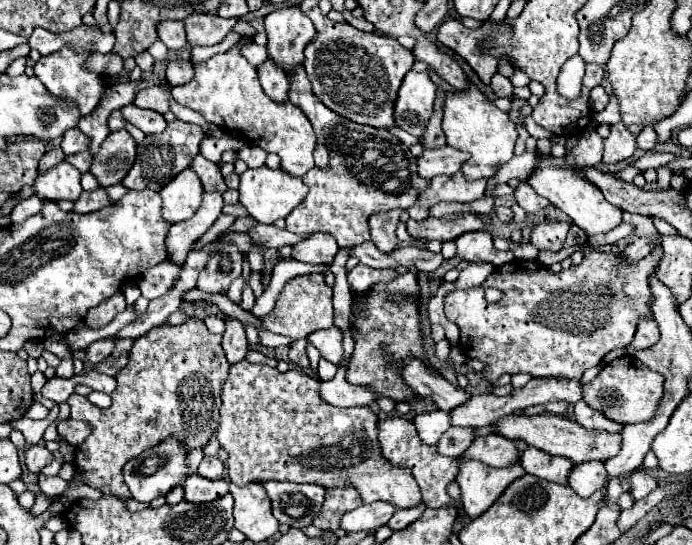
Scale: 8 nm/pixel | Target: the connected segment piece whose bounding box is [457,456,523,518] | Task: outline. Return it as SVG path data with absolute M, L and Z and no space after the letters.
M459 456L457 484L461 488L463 510L467 516L481 516L519 476L523 476L521 464L513 464L511 468L491 468L483 462L463 460L463 456Z

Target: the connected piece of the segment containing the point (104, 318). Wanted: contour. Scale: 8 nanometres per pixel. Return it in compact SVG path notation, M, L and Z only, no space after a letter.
M117 292L115 296L107 298L103 304L87 310L87 316L85 316L85 324L89 328L103 328L107 326L119 312L123 312L127 308L127 302L125 302L125 296L123 292Z

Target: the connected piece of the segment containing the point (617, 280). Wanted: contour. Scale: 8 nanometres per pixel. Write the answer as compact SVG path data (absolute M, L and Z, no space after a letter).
M657 248L639 262L623 266L623 256L591 252L579 266L557 274L537 260L513 260L497 266L485 282L485 286L503 292L499 302L485 302L485 286L455 290L445 298L445 316L461 330L461 352L485 364L483 376L489 384L501 374L517 372L533 378L567 376L579 380L609 350L629 346L641 318L653 318L649 278L661 258L663 248Z

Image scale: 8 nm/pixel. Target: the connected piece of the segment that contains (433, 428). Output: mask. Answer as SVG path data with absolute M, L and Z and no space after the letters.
M443 410L417 414L413 418L413 424L415 424L419 440L423 444L431 444L431 446L435 446L439 442L439 438L443 436L443 432L451 426L449 424L449 412L443 412Z

